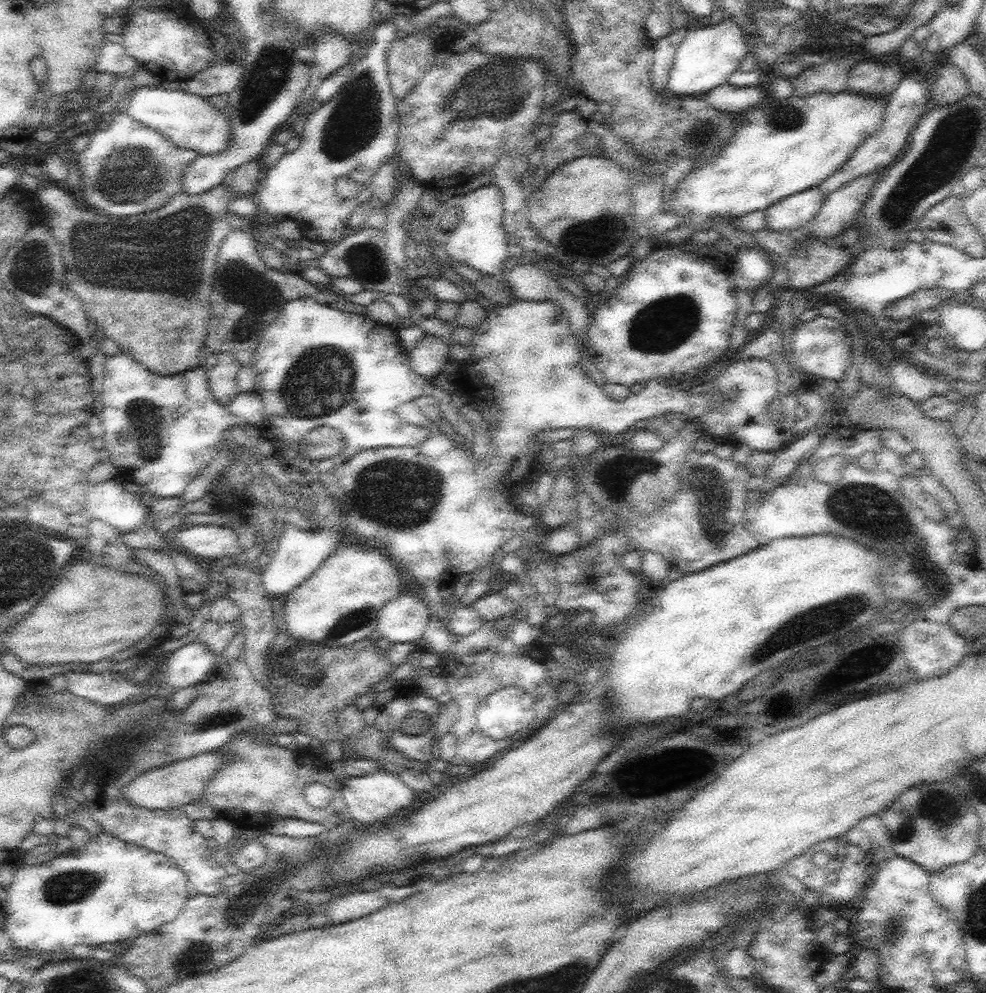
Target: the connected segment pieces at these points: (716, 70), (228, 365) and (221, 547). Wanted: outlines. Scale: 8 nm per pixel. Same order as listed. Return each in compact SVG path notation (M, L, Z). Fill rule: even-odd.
M730 17L718 18L716 26L706 26L706 28L698 26L688 30L688 34L676 51L667 88L680 96L686 96L686 94L692 96L692 94L709 93L717 86L728 83L727 78L740 68L740 63L747 54L749 41L741 26Z
M230 352L217 354L217 360L218 364L208 369L209 385L218 402L226 406L240 393L237 378L242 366Z
M200 524L177 529L176 532L173 532L172 539L192 558L215 560L246 551L246 549L240 548L238 535L238 531L228 528L224 524Z

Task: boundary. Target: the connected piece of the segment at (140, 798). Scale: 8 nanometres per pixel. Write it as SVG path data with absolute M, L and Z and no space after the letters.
M218 750L208 752L196 757L179 760L172 764L157 766L152 770L137 776L124 789L125 798L132 807L140 807L145 810L167 810L182 807L203 800L203 792L210 778L224 764L224 755Z

